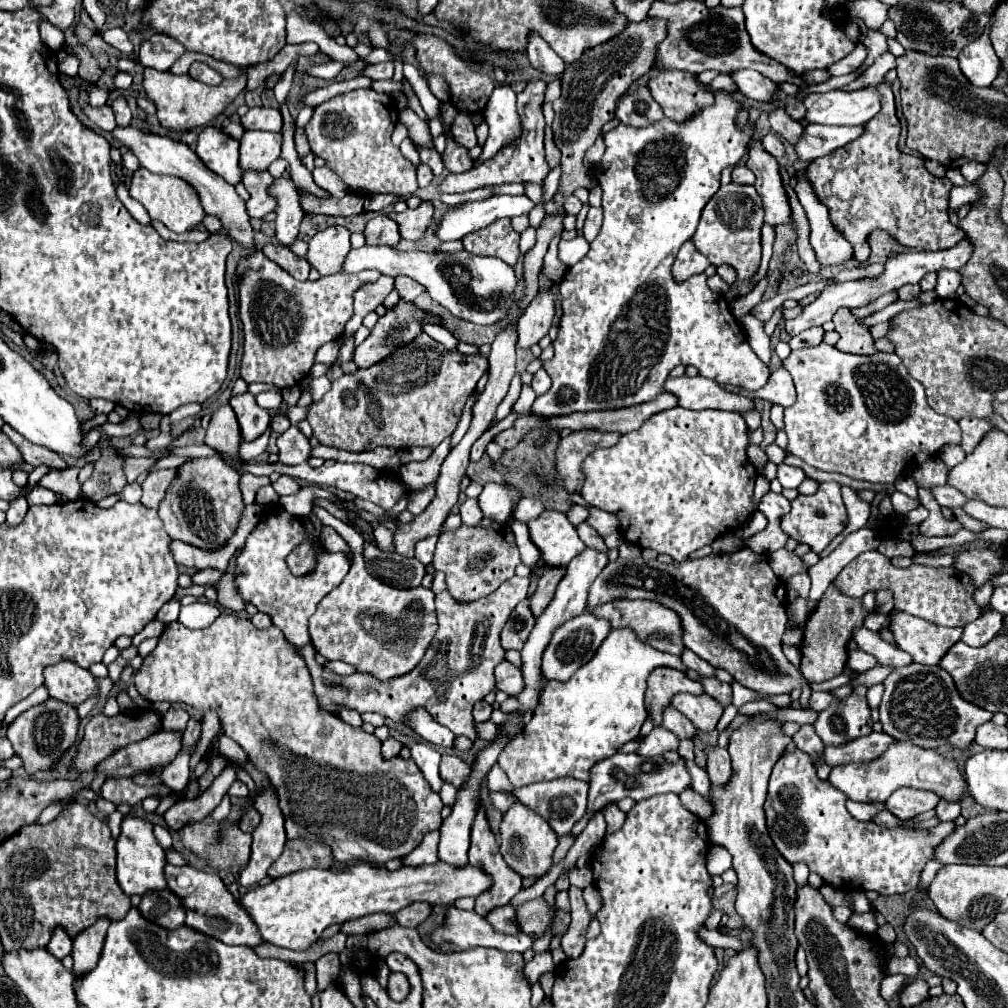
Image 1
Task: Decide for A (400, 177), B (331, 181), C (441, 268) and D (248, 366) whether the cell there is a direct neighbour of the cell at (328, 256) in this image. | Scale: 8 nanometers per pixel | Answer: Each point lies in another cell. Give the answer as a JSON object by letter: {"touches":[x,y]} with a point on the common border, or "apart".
{"A":"apart","B":"apart","C":{"touches":[344,260]},"D":{"touches":[331,274]}}

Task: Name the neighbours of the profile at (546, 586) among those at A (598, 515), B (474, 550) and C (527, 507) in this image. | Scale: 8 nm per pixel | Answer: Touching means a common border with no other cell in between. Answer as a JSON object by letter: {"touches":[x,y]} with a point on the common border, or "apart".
{"A":"apart","B":"apart","C":"apart"}

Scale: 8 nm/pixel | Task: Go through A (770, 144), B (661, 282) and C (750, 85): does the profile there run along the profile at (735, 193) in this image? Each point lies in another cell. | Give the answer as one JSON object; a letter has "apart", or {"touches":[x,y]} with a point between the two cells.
{"A":"apart","B":{"touches":[702,210]},"C":"apart"}

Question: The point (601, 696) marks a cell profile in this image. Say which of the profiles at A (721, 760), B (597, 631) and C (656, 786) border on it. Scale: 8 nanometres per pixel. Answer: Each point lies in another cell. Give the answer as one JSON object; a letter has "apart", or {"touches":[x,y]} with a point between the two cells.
{"A":"apart","B":{"touches":[582,664]},"C":{"touches":[598,762]}}

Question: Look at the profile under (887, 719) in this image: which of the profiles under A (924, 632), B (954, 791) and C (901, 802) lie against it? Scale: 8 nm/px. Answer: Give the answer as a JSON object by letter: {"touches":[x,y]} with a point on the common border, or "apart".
{"A":{"touches":[925,664]},"B":{"touches":[915,744]},"C":"apart"}

